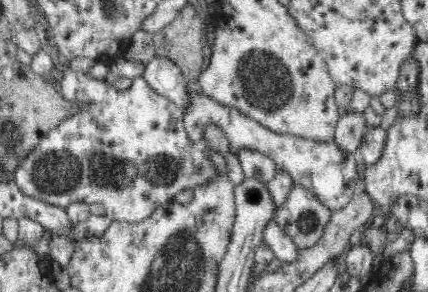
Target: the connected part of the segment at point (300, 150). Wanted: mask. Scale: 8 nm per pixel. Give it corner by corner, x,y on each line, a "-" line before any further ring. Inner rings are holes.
188,81
186,91
190,95
190,106
186,108
183,123
191,142
200,143
203,139
204,128
211,122
220,126
229,140
231,149
258,150
269,156
277,164
278,169
284,170
296,185
310,190
330,211
342,210
358,190
359,169
357,154
344,153
336,145
334,139
328,142
318,142
294,135
278,134
264,128
258,122
248,118
238,109
224,106
213,98
206,96
195,82

